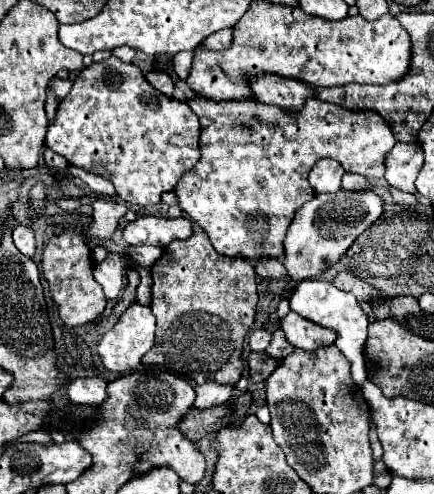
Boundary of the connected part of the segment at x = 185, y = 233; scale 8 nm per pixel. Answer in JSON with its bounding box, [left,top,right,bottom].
[122,216,192,248]

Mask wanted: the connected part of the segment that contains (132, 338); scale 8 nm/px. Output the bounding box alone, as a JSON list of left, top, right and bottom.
[98,304,154,372]

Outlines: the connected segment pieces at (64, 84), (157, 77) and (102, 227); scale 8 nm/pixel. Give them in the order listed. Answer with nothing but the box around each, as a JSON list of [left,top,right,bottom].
[[50,78,72,98],[146,72,174,96],[88,200,126,240]]

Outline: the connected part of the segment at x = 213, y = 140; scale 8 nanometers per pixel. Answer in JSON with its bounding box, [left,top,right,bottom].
[174,96,396,258]

